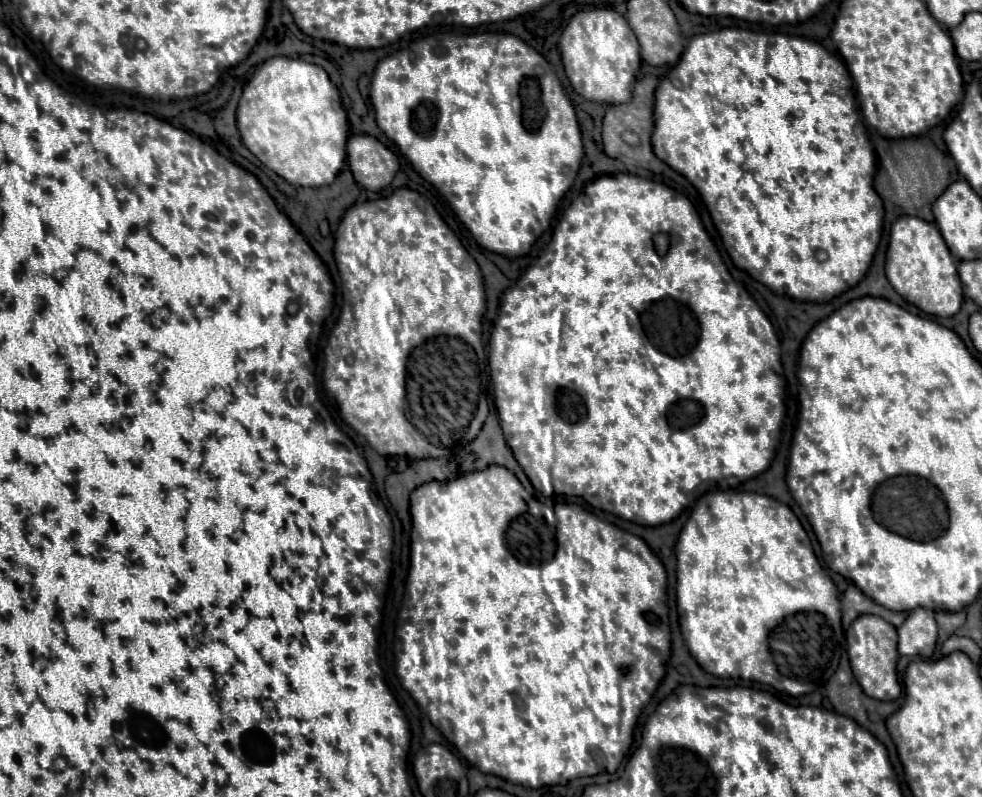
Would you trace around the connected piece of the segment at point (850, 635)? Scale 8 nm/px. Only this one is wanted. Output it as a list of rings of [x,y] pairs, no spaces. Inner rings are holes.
[[[861,615],[847,631],[847,653],[855,679],[859,681],[867,697],[879,701],[895,701],[901,695],[901,685],[897,677],[897,631],[891,623],[875,615]]]

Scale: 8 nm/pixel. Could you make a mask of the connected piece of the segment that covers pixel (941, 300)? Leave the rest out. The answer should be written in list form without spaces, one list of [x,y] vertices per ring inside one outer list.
[[[909,215],[899,217],[891,227],[885,273],[903,299],[929,315],[953,317],[963,303],[963,285],[957,277],[957,261],[949,253],[935,223]]]

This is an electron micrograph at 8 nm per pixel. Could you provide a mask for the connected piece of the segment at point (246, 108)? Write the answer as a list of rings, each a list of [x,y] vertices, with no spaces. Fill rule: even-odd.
[[[271,57],[261,65],[241,93],[237,129],[245,147],[291,185],[329,185],[345,163],[349,123],[339,91],[319,65],[301,59]]]

